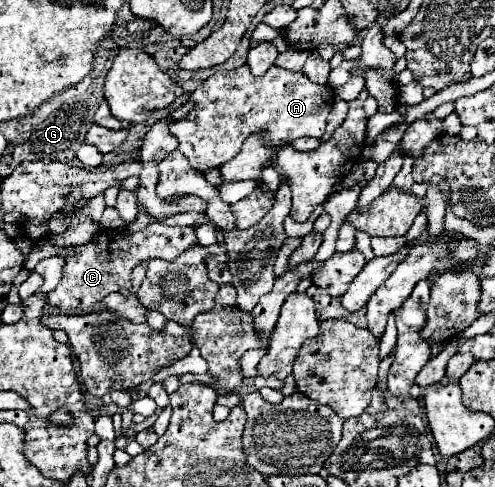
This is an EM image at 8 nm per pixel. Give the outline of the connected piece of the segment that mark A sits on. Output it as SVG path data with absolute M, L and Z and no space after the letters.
M248 65L232 71L216 71L192 95L196 109L184 121L170 125L178 137L178 149L190 165L204 173L210 167L220 167L242 149L242 143L252 133L262 133L264 143L282 145L298 137L324 135L326 117L334 103L334 91L328 85L318 85L306 79L304 73L292 73L282 67L270 67L266 75L256 77Z

